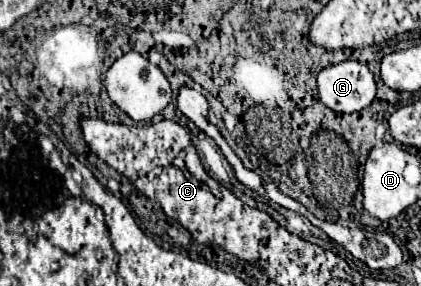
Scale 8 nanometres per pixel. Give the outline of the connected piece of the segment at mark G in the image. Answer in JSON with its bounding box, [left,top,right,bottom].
[317,60,377,112]

